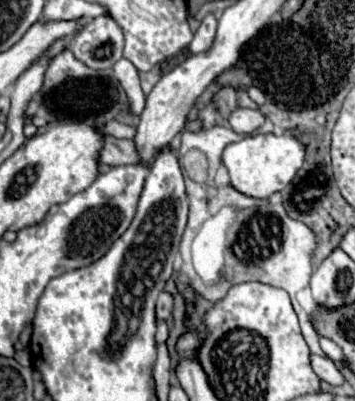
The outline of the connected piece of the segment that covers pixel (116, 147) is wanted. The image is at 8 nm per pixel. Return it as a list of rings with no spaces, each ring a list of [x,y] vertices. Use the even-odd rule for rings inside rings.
[[[104,137],[104,147],[98,153],[98,161],[104,165],[128,165],[138,163],[138,153],[134,147],[134,141],[128,139],[116,139],[116,137]]]

